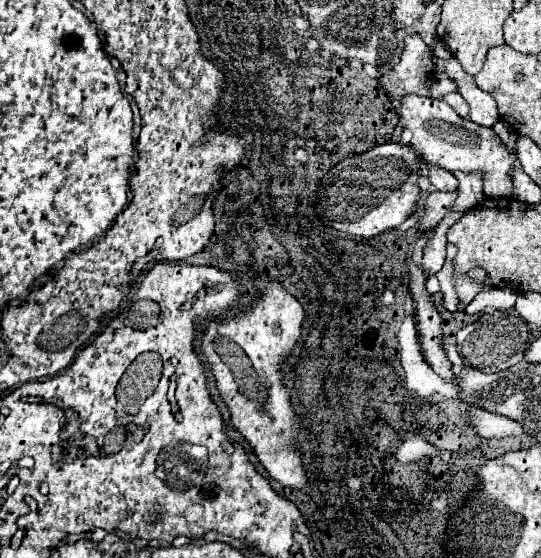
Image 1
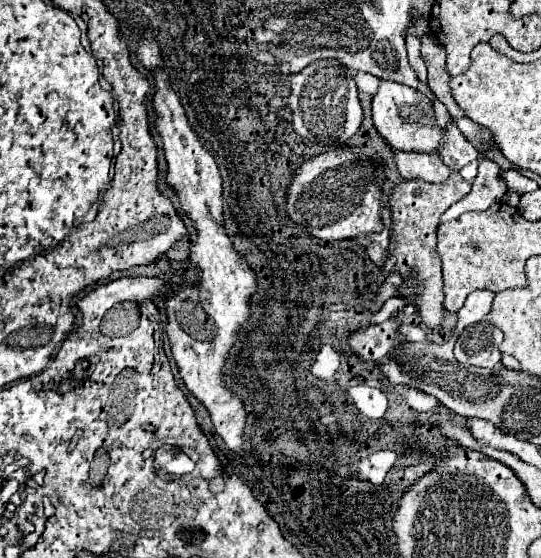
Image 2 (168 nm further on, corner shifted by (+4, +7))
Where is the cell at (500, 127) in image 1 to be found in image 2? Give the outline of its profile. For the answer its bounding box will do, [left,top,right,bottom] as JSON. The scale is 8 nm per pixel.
[454,117,498,151]

